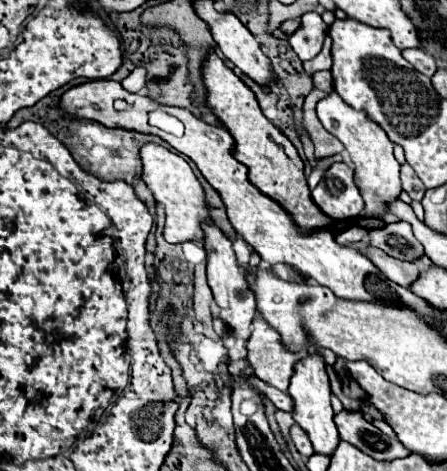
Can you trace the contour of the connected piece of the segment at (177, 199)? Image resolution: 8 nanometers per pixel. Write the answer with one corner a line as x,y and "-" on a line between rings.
145,143
139,149
141,161
143,161
143,181
145,185
151,189
153,197
157,203
163,205
165,209
165,227
163,227
163,235
169,243
183,243
183,241
191,241
191,239
203,239
203,229
201,223
209,221
211,215
207,211
205,205
205,195
203,195
203,187
199,185
191,165
175,151
155,145
155,143

